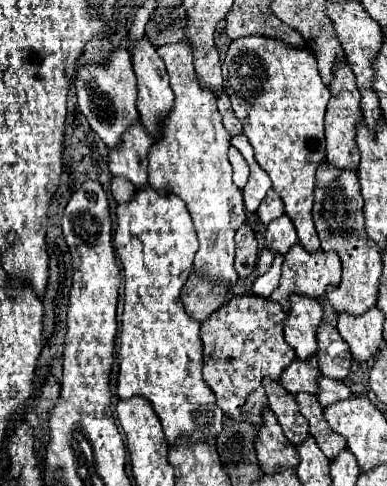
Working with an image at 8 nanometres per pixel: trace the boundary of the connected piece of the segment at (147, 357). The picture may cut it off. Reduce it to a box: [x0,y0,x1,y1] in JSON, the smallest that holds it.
[113,185,223,445]

